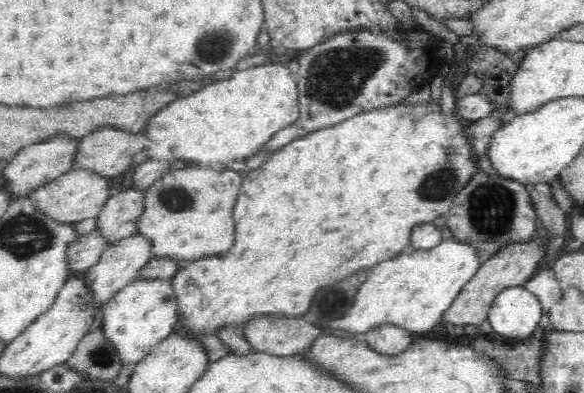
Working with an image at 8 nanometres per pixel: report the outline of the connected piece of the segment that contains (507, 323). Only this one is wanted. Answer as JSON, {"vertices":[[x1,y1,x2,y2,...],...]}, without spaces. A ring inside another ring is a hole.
{"vertices":[[524,286,506,287,494,299,489,309,488,320,495,335,508,340,521,339,525,335,532,337,539,329,539,319,543,315,541,300]]}

